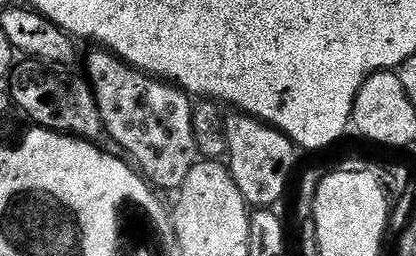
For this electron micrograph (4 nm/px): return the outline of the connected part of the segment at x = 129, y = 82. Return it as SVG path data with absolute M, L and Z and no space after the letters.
M96 47L93 50L88 57L86 77L94 97L96 93L96 109L100 112L100 121L104 124L105 131L112 136L114 144L121 145L125 149L123 152L135 162L149 186L157 190L160 188L178 191L182 183L186 183L186 175L190 175L197 161L201 160L192 118L193 98L179 85L171 84L159 77L149 77L148 74L132 68L122 58L114 56L103 47Z

